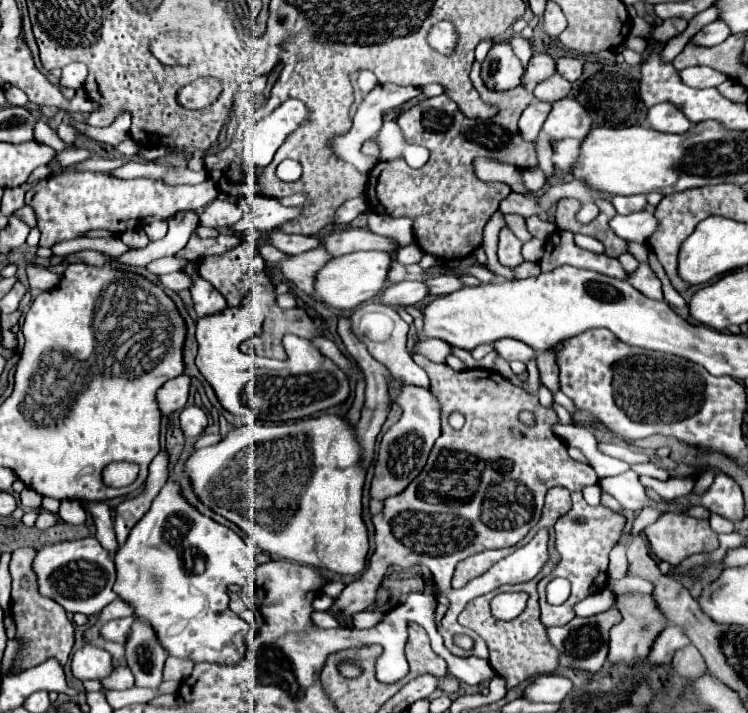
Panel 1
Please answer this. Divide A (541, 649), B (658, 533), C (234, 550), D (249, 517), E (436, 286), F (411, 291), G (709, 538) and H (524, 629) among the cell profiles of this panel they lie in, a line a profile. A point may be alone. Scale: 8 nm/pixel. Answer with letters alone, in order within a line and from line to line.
A H
B G
C
D
E
F

